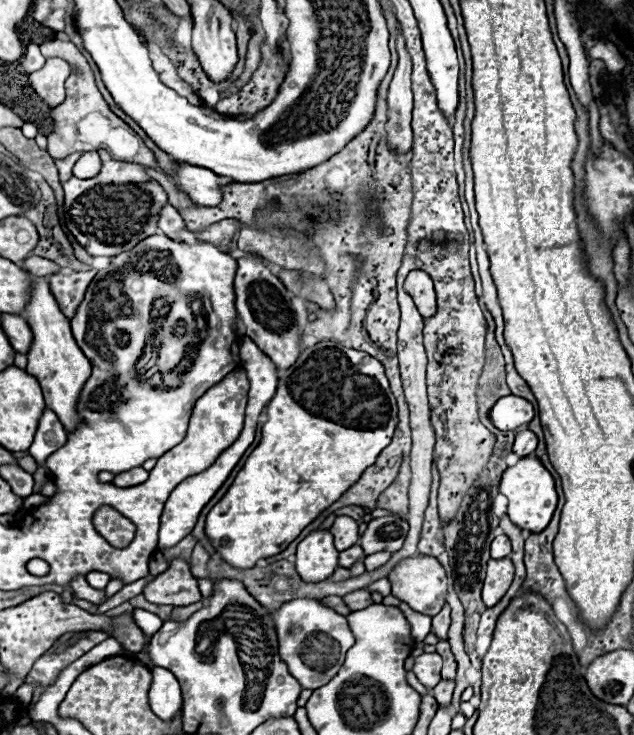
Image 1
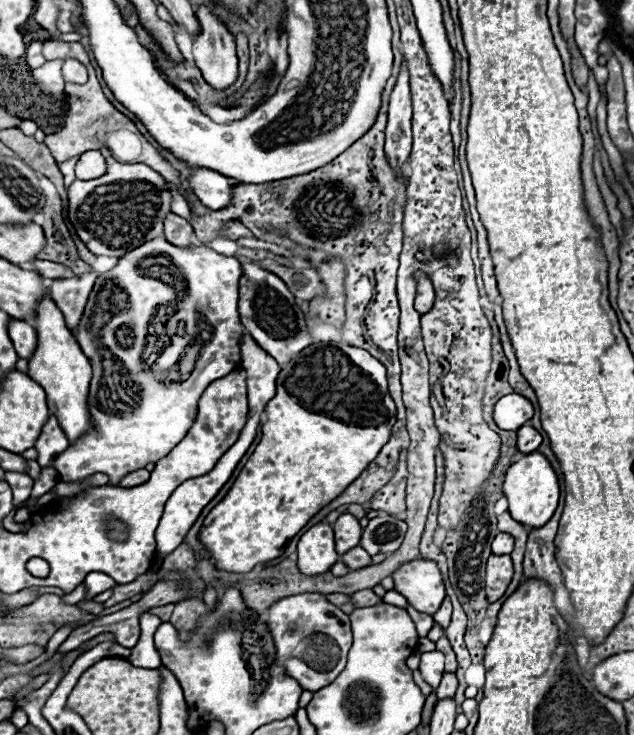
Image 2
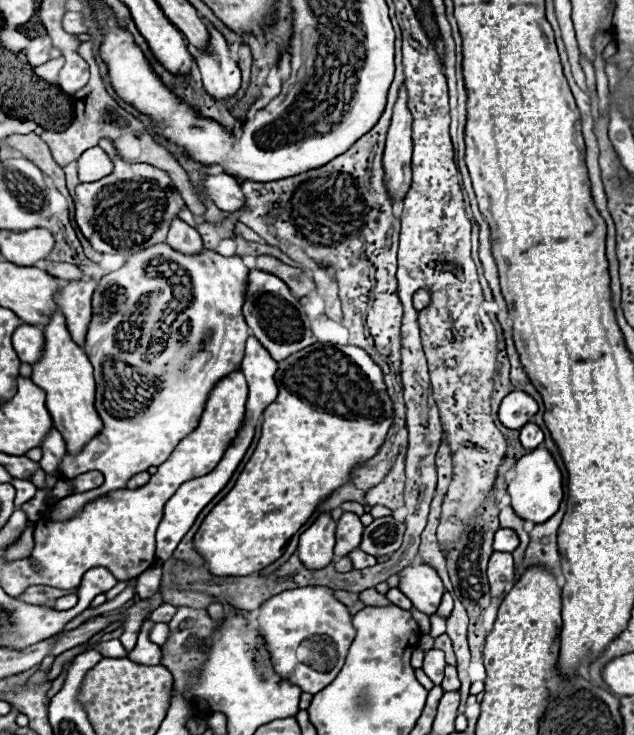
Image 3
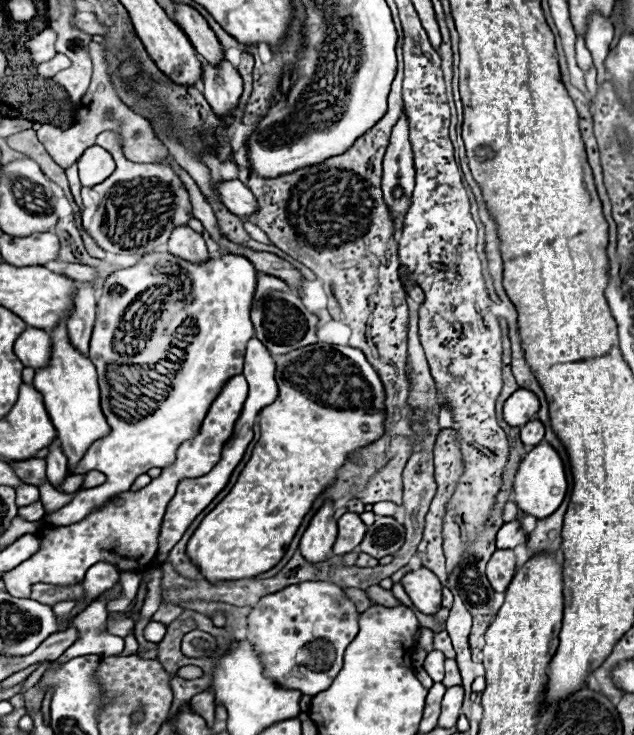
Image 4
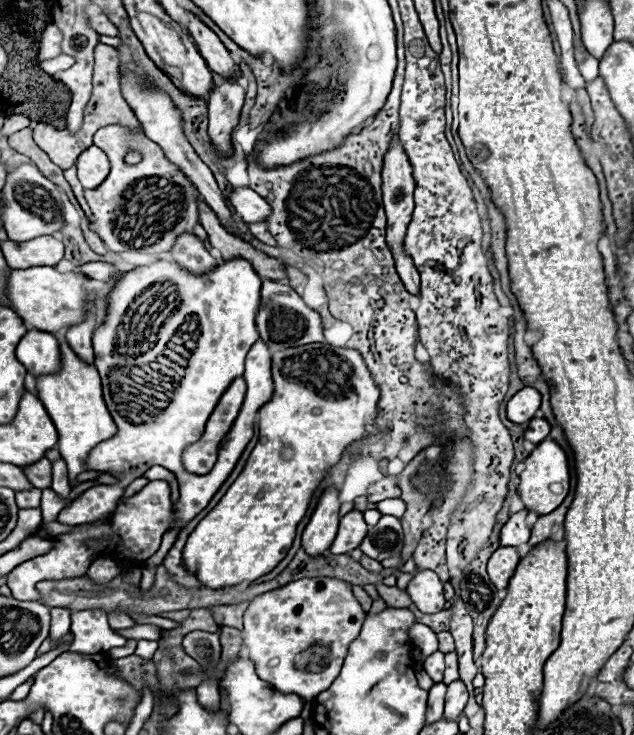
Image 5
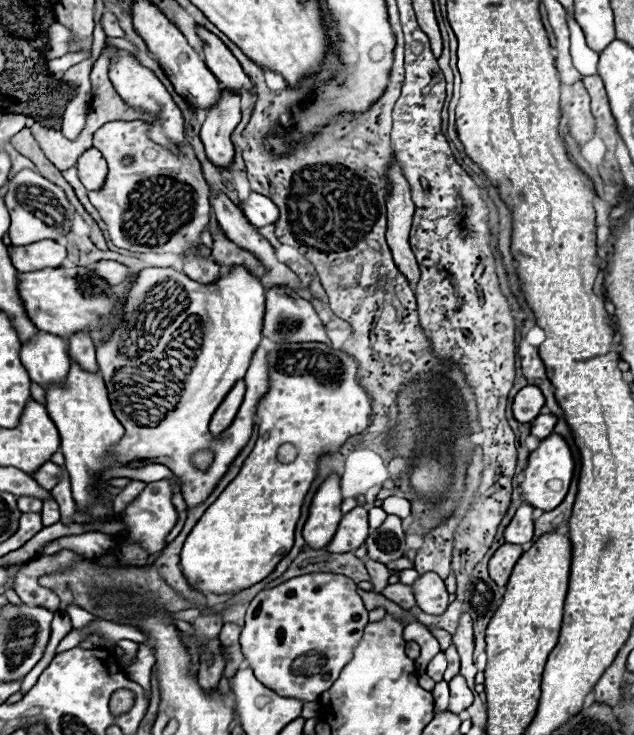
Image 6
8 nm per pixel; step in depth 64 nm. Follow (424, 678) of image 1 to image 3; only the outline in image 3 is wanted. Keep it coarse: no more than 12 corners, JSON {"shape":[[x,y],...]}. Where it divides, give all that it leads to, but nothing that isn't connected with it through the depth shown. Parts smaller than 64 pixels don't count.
{"shape":[[444,652],[424,654],[422,670],[436,686],[444,678]]}

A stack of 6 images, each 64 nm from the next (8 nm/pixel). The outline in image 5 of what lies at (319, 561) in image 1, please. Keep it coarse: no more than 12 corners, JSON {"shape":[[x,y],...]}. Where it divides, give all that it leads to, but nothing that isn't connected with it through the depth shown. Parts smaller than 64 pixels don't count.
{"shape":[[324,490],[302,550],[322,556],[338,530],[338,492]]}

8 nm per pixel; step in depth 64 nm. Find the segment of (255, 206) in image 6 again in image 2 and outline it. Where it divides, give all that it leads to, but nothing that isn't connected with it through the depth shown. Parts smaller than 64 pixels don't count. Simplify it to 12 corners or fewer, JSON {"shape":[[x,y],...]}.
{"shape":[[192,168],[188,186],[212,210],[232,200],[232,182]]}

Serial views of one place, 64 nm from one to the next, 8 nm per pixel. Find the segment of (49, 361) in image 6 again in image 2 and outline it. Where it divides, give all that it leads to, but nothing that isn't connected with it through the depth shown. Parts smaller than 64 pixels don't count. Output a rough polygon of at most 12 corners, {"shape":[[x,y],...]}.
{"shape":[[12,318],[8,334],[20,358],[30,358],[36,330],[28,322]]}

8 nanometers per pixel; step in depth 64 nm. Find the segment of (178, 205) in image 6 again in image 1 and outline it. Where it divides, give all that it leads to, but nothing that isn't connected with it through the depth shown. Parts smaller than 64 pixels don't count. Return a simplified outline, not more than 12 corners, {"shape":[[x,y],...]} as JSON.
{"shape":[[106,150],[62,182],[64,226],[90,256],[156,234],[164,188]]}

